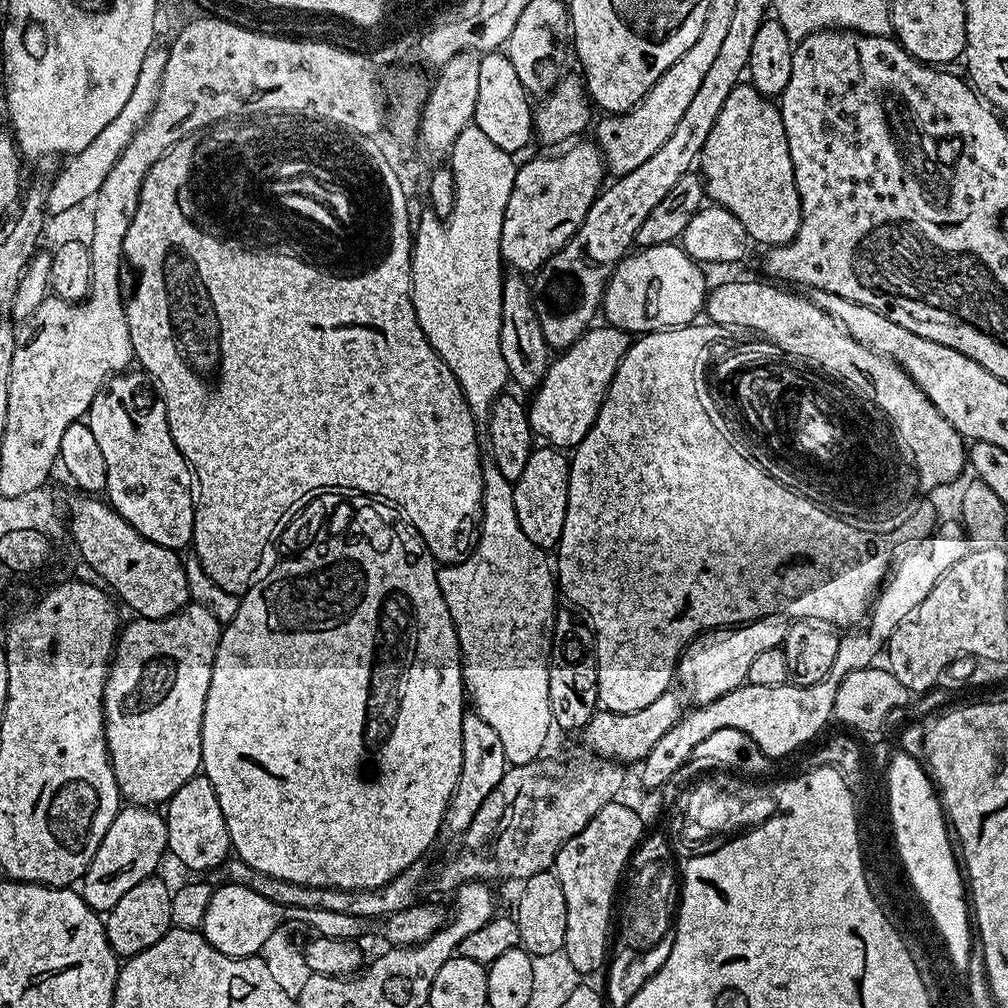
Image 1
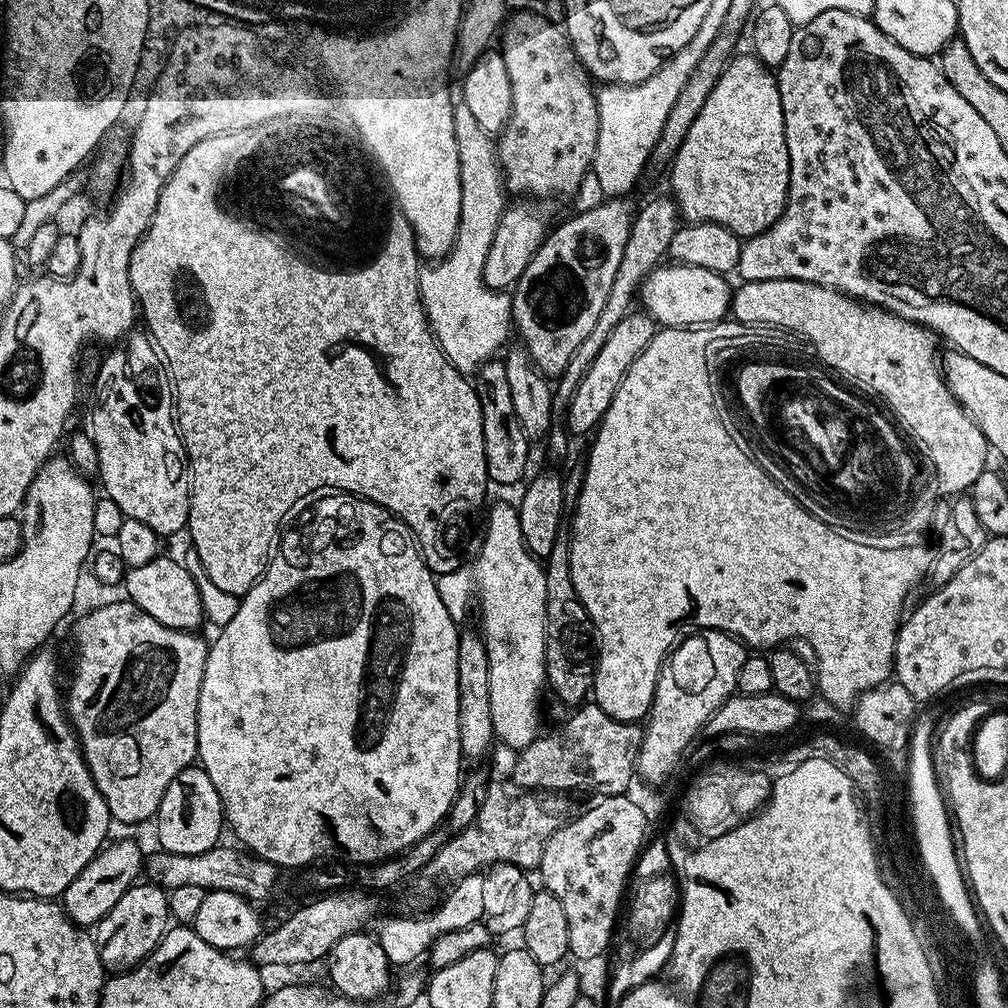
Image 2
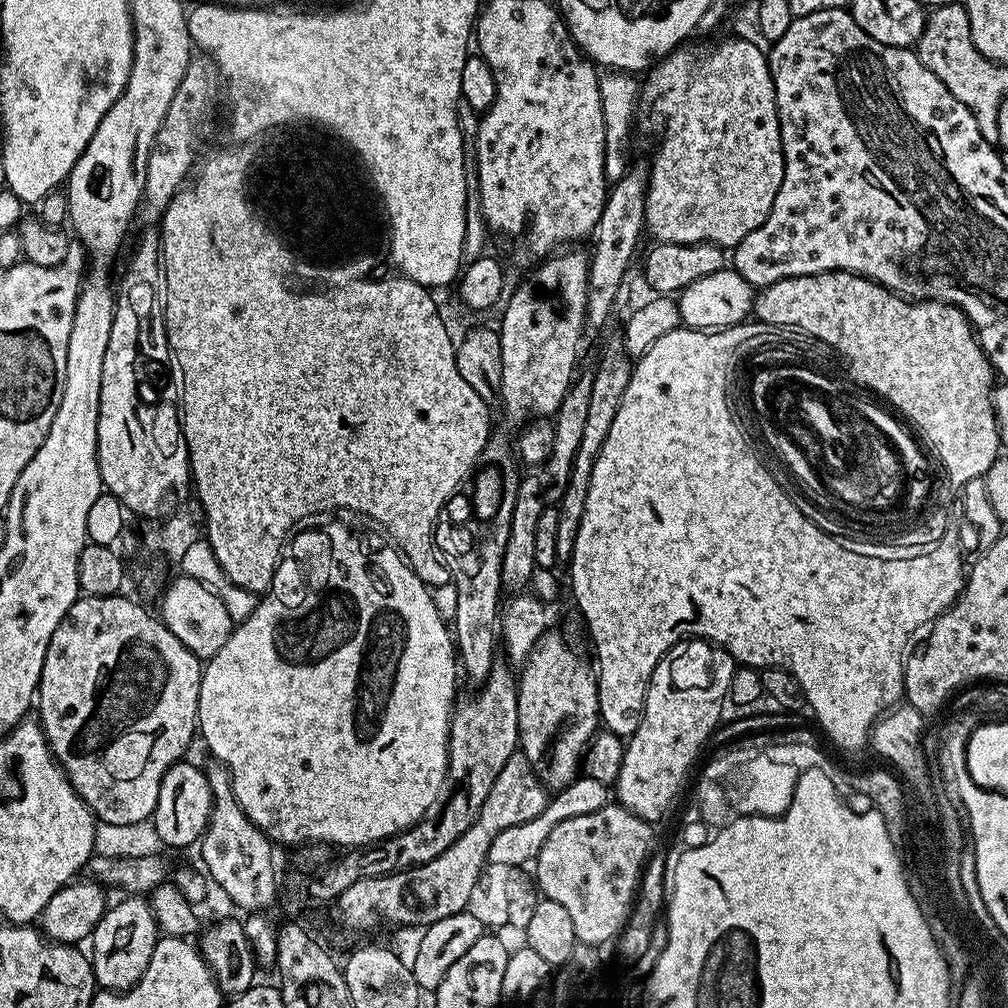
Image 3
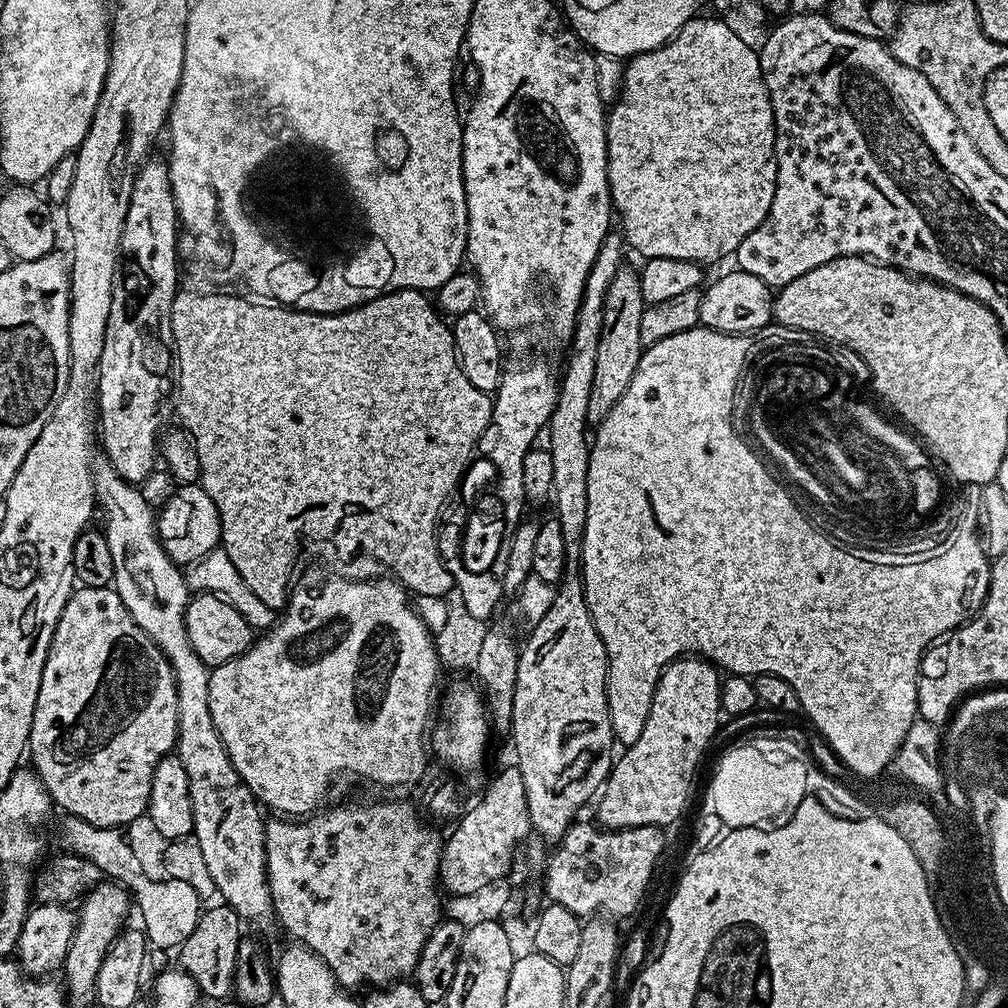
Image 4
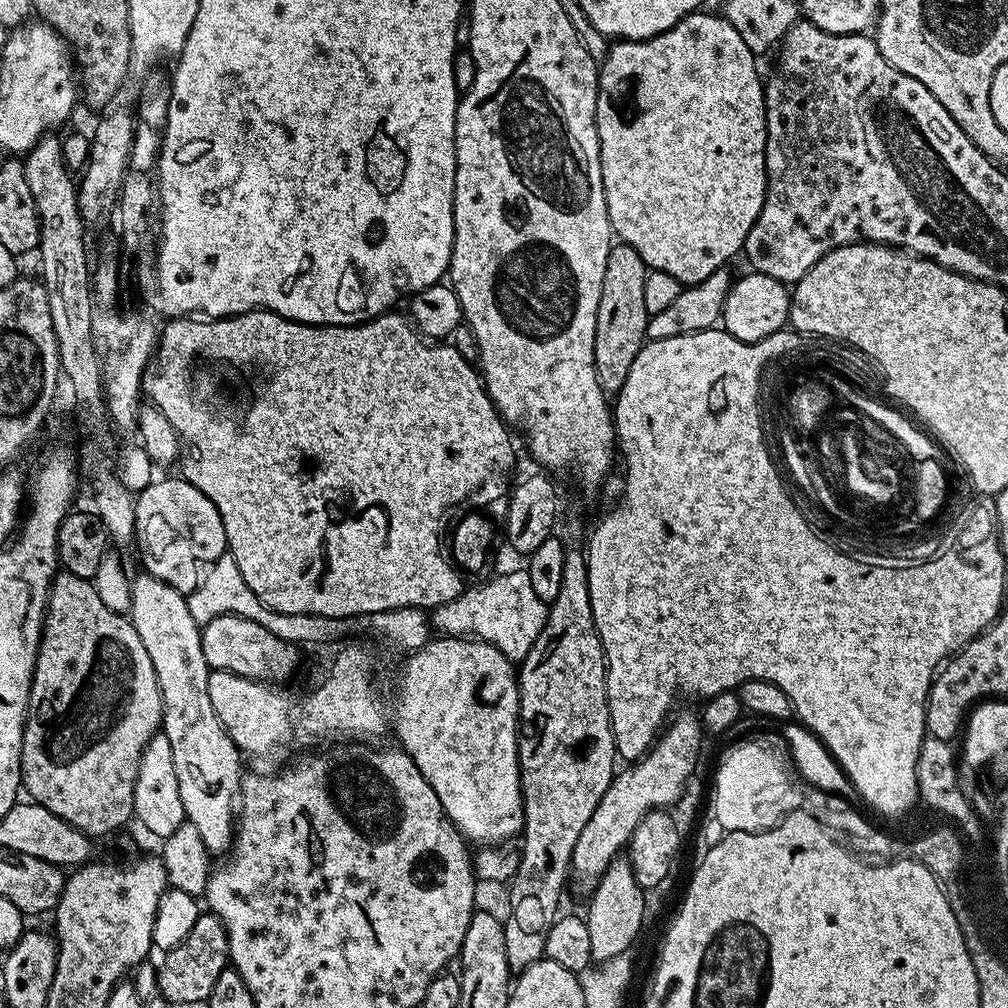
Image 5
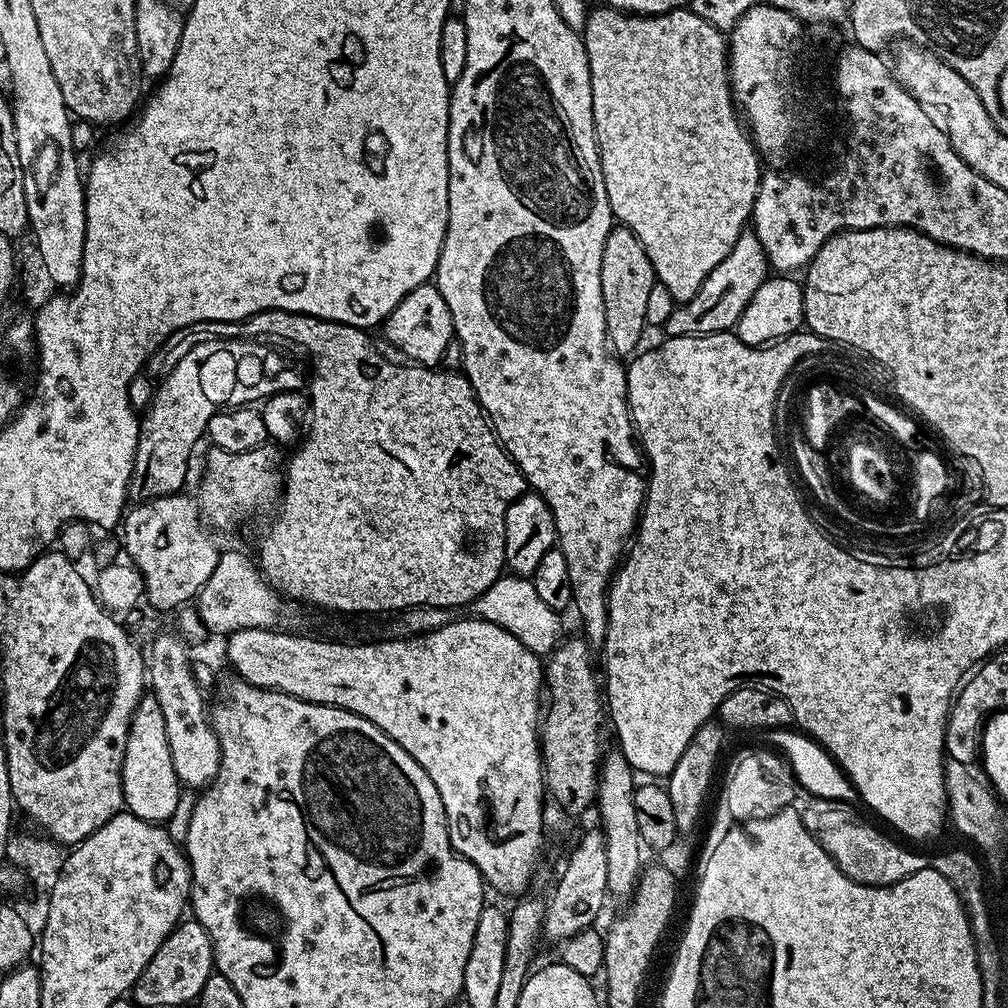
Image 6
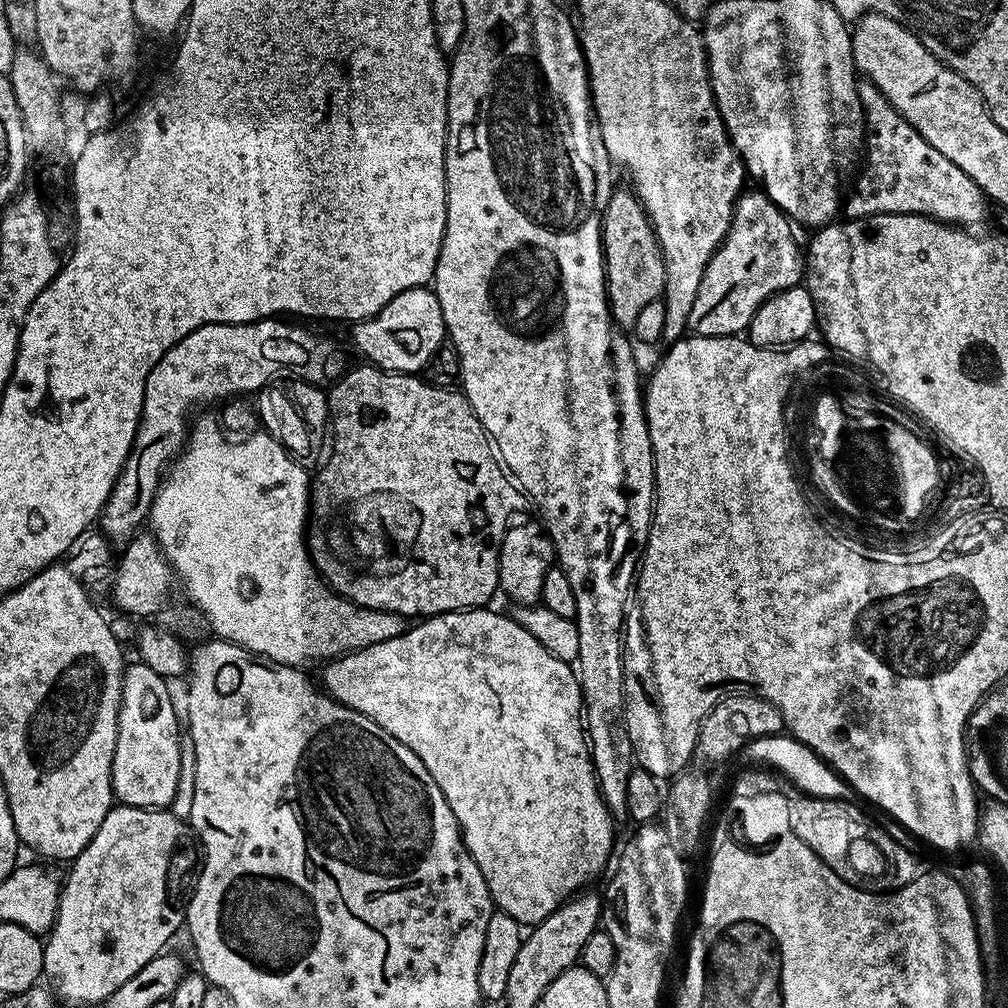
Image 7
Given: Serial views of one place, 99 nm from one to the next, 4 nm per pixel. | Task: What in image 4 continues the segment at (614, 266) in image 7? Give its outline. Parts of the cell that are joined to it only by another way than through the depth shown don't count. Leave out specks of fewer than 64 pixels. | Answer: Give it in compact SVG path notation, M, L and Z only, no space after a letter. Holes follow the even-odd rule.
M625 266L614 274L610 290L606 292L606 306L602 310L602 338L598 338L598 358L594 358L594 382L590 386L589 425L599 426L626 394L638 362L645 349L642 342L642 314L645 310L640 274L635 267Z

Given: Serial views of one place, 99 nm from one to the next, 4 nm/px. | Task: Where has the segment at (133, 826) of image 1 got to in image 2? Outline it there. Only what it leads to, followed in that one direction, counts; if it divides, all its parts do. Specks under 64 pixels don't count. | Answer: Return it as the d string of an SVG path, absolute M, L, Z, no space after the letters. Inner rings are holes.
M118 840L109 843L101 848L95 858L80 871L78 878L74 878L70 886L66 886L62 897L64 913L75 924L81 926L99 924L102 917L110 914L114 906L118 906L118 898L122 898L122 894L126 894L126 890L130 890L132 885L141 879L145 864L145 853L141 852L135 840Z

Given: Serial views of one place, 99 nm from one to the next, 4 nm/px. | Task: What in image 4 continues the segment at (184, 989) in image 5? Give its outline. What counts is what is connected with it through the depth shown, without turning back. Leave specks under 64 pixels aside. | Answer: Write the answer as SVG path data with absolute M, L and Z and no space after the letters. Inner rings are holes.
M216 902L213 908L205 907L201 911L197 925L194 926L194 932L180 945L178 949L178 955L180 955L179 967L196 983L201 997L209 996L212 1000L224 1000L227 996L233 995L234 970L238 962L238 946L242 939L240 928L242 929L242 921L238 913L229 904Z

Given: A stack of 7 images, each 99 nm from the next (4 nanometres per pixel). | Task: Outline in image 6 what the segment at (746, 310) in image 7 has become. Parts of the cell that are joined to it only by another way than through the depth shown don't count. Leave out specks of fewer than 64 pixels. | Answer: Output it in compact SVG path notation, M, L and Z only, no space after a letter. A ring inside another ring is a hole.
M746 230L738 238L734 250L710 270L706 282L685 304L677 306L670 318L662 325L665 337L669 336L708 336L712 332L727 332L735 329L740 320L742 310L754 298L754 292L762 286L764 280L770 275L770 265L766 254L762 250L762 242L758 242L755 232Z

